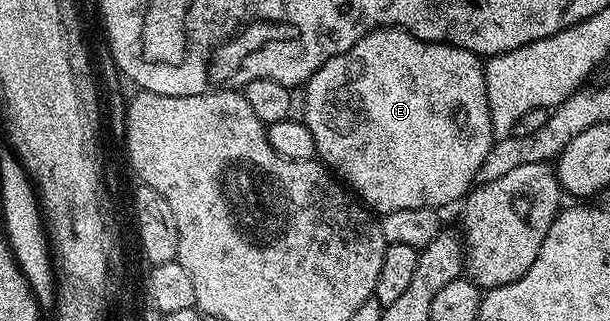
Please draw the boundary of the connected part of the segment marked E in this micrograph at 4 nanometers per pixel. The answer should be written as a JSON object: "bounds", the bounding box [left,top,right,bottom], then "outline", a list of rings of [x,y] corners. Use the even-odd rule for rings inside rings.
{"bounds":[300,28,495,214],"outline":[[[378,28],[360,38],[360,42],[352,46],[352,50],[336,54],[336,58],[324,62],[324,66],[320,66],[320,70],[316,70],[316,74],[312,74],[312,78],[306,81],[304,91],[306,101],[303,104],[301,101],[300,116],[312,132],[312,142],[316,142],[317,159],[325,164],[357,199],[378,214],[417,207],[442,210],[445,204],[457,205],[471,191],[472,185],[477,181],[480,166],[484,166],[484,158],[488,158],[488,150],[495,142],[492,118],[488,110],[486,69],[479,56],[451,44],[433,44],[421,40],[403,28]]]}

